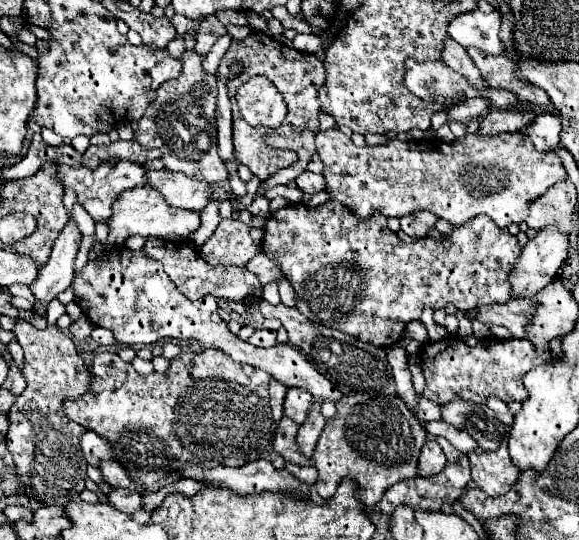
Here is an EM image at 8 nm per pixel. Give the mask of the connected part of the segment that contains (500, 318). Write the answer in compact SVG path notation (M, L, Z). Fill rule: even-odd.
M509 299L507 303L495 303L485 307L475 307L475 319L483 325L503 325L515 333L515 337L523 337L523 329L527 329L527 311L531 313L531 303L535 305L535 299L531 301L515 301Z

